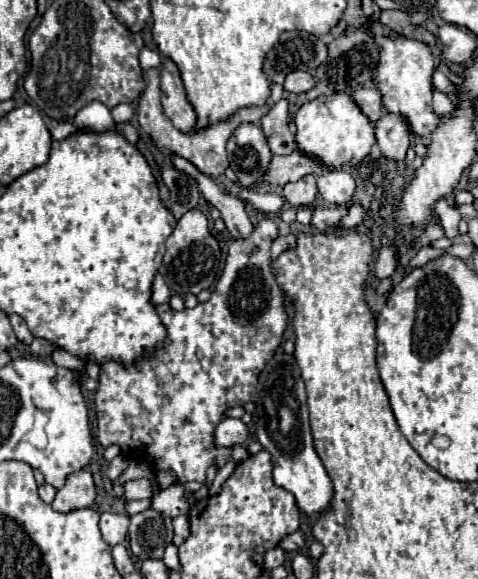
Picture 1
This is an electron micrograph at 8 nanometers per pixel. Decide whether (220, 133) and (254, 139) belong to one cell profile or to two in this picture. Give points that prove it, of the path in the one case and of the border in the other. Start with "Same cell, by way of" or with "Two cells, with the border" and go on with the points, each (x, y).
Two cells, with the border (229, 167), (227, 144), (232, 133), (244, 123), (250, 122), (260, 125)

